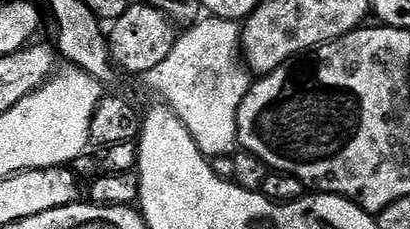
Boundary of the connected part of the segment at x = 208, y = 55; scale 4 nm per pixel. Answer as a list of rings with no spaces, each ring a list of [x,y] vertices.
[[[202,18],[196,24],[186,27],[178,35],[171,54],[167,54],[167,58],[159,62],[155,70],[147,73],[150,86],[165,99],[162,100],[164,107],[170,108],[181,119],[183,126],[193,135],[199,150],[206,158],[232,156],[239,148],[237,115],[239,106],[251,87],[251,73],[243,63],[241,51],[242,31],[242,25],[235,20]]]

